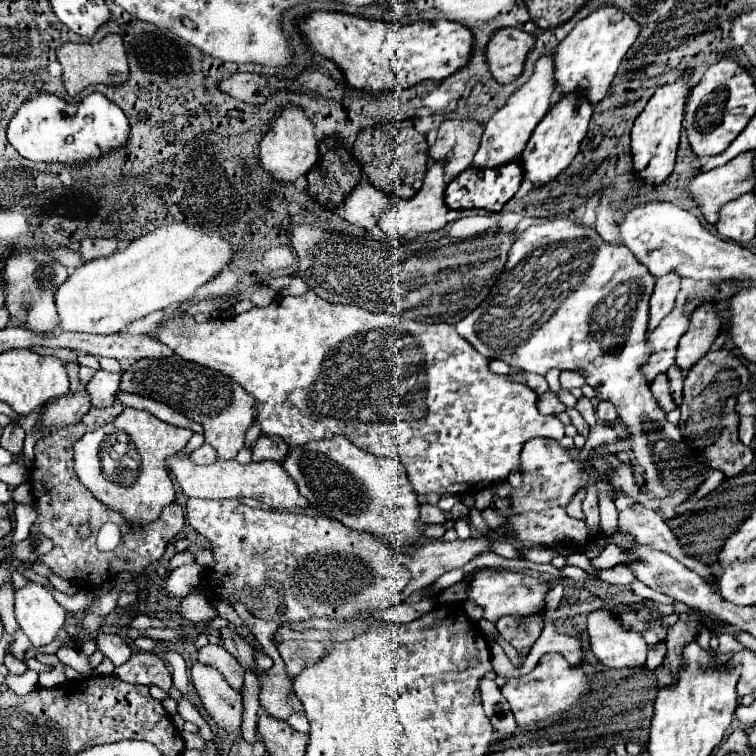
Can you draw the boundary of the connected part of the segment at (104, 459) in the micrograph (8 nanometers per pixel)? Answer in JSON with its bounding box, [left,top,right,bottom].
[74,408,194,524]

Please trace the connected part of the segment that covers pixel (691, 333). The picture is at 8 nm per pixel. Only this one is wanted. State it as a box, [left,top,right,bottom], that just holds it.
[676,302,722,370]

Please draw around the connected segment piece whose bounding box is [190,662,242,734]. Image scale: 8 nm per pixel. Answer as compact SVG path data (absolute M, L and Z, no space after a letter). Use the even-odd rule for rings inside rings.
M200 662L192 664L190 670L194 688L200 694L200 700L208 714L230 734L240 732L242 724L242 696L238 690L232 690L224 676L210 666Z

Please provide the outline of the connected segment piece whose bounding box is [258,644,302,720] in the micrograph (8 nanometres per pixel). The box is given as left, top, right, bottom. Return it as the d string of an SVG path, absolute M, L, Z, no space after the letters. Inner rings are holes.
M276 644L268 646L268 656L274 660L274 666L260 674L260 706L274 718L286 720L290 714L294 714L296 710L302 710L300 700L296 698L296 694L292 692L292 678L286 676L284 670L284 662L278 654Z

